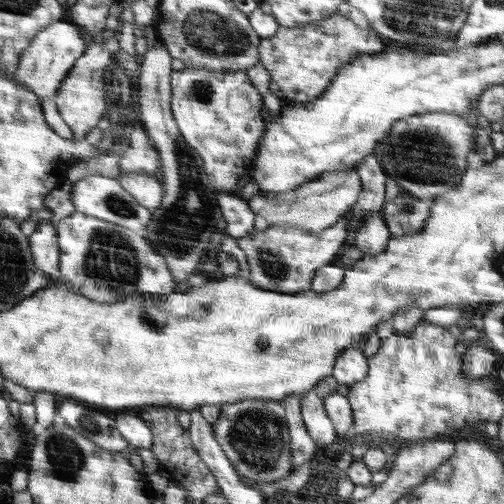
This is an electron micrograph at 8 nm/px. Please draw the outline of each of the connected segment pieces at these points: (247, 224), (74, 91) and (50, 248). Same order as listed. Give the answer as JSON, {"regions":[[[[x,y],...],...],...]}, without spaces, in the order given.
{"regions":[[[[216,193],[216,199],[226,221],[225,232],[234,238],[245,238],[254,232],[256,214],[250,210],[247,197],[238,194]]],[[[110,33],[102,40],[95,40],[76,62],[68,76],[62,81],[61,88],[53,97],[62,120],[71,128],[74,138],[83,140],[90,130],[102,120],[106,112],[106,88],[104,88],[104,68],[113,65],[116,54],[120,52],[119,35]]],[[[41,218],[30,228],[36,228],[34,234],[29,236],[34,266],[38,266],[38,269],[51,276],[50,287],[52,287],[53,282],[60,277],[61,249],[58,246],[57,226],[48,219]]]]}

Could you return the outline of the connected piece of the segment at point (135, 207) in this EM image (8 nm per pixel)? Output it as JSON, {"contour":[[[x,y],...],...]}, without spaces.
{"contour":[[[94,174],[94,176],[82,179],[72,175],[72,179],[74,180],[73,195],[70,199],[73,200],[76,212],[94,216],[94,218],[120,226],[122,229],[140,234],[148,229],[149,222],[152,220],[152,212],[137,203],[137,200],[121,186],[117,178]]]}

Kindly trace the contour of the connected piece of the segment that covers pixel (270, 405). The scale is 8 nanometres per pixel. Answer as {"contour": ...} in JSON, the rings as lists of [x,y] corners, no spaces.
{"contour":[[[248,399],[221,404],[220,416],[212,426],[222,451],[242,480],[251,486],[276,482],[290,473],[290,435],[282,402]]]}

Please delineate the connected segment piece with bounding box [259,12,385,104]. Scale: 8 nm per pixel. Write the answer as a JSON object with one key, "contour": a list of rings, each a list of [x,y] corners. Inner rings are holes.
{"contour":[[[338,12],[324,20],[284,28],[278,26],[276,34],[262,38],[259,44],[259,63],[270,72],[278,84],[285,102],[312,102],[330,86],[340,68],[350,64],[360,54],[380,54],[384,42],[380,35],[369,28],[356,26],[347,16]]]}

